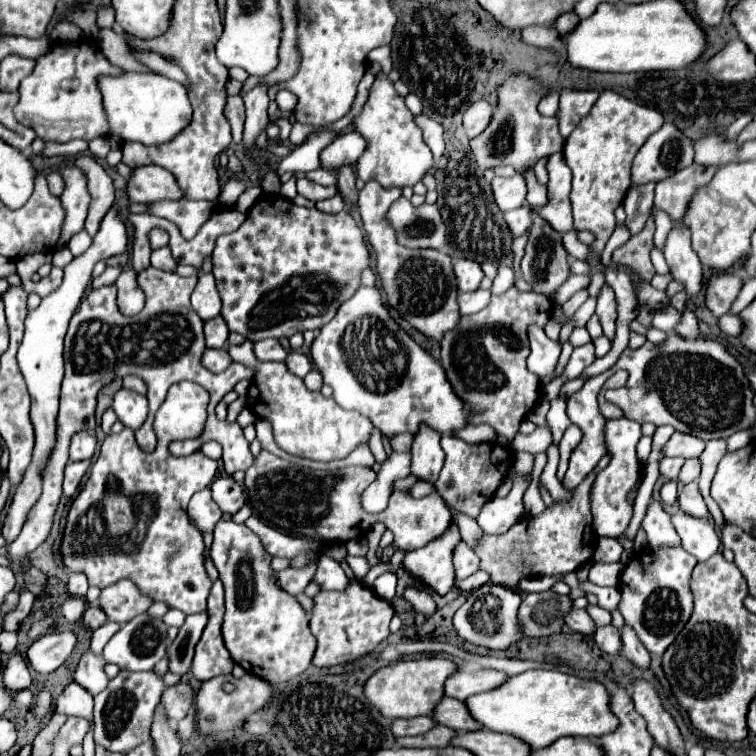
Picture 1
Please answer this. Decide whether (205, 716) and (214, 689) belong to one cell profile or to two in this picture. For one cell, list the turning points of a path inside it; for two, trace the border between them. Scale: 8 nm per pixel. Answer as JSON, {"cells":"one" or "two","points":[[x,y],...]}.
{"cells":"one","points":[[208,703]]}

